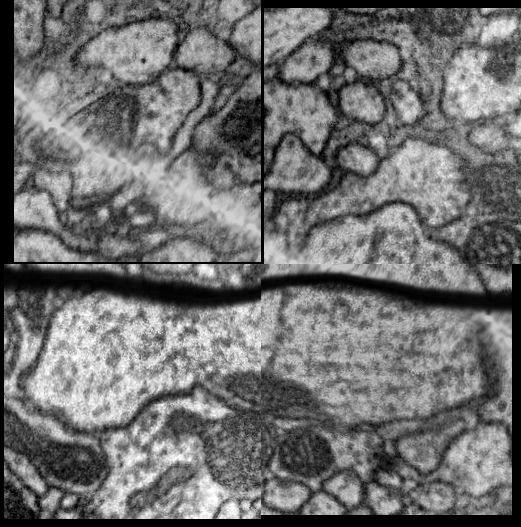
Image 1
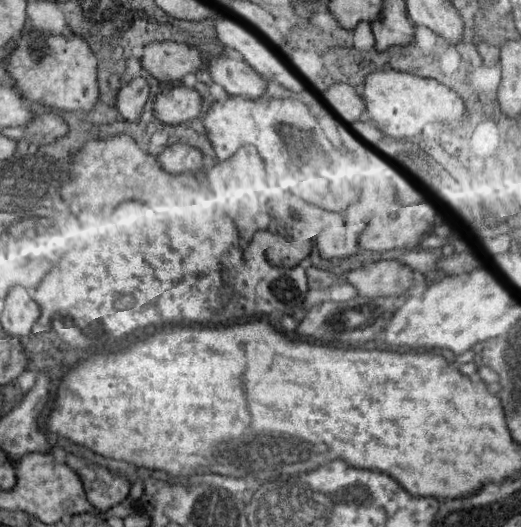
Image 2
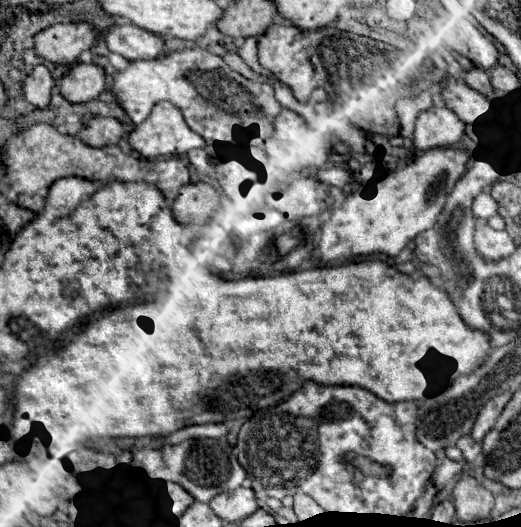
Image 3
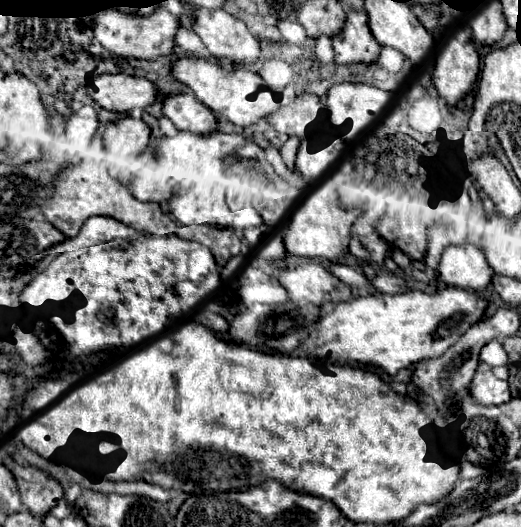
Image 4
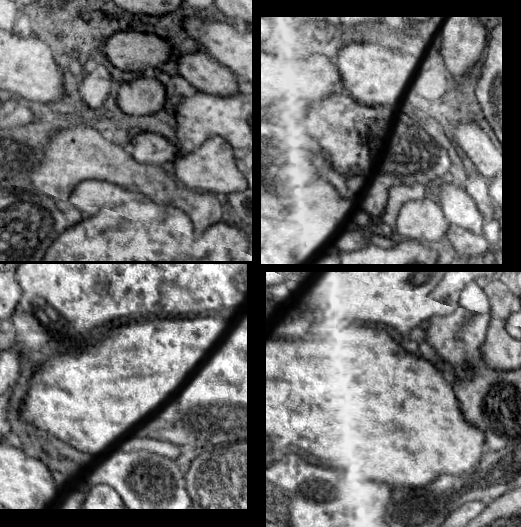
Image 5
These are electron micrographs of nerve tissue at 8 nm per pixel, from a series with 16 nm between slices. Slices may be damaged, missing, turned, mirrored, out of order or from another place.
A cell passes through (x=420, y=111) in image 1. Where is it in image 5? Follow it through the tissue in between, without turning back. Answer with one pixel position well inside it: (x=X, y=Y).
(x=95, y=86)

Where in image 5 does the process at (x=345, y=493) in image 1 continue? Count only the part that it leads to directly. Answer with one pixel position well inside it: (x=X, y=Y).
(x=103, y=503)

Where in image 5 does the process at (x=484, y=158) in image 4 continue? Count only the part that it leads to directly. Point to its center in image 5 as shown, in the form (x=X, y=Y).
(x=470, y=138)

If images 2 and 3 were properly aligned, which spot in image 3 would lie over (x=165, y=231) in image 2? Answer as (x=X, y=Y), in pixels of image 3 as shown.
(x=92, y=214)

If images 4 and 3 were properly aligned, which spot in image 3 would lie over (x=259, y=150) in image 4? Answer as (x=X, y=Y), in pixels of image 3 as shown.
(x=221, y=59)

